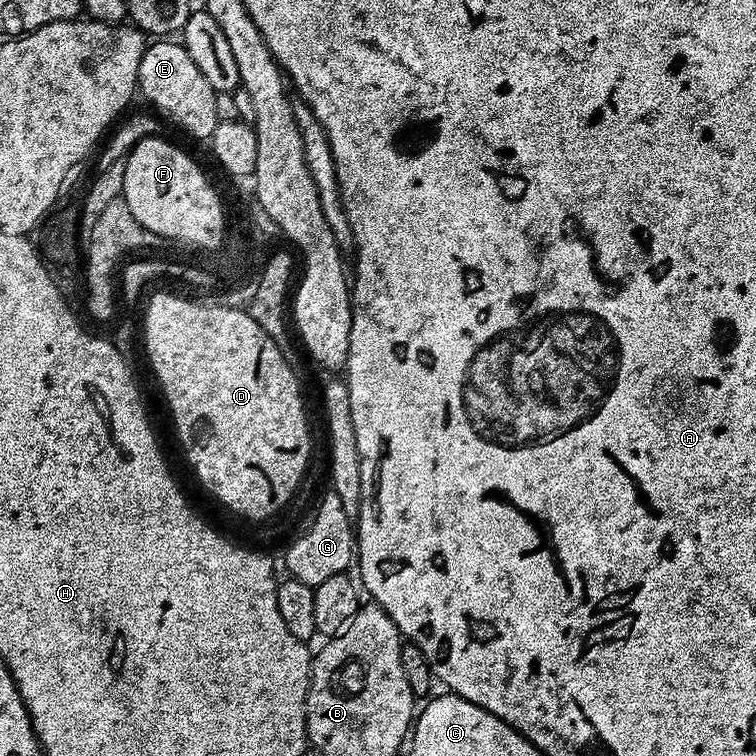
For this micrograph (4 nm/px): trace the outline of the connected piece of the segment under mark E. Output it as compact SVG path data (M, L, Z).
M160 38L145 47L138 70L139 95L144 95L161 117L169 116L182 131L204 142L211 141L220 123L218 113L214 110L217 92L212 89L210 82L206 82L202 70L198 70L198 65L194 63L194 58L190 58L183 43L176 41L175 44L174 41L172 38Z

